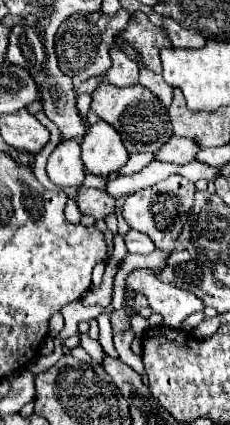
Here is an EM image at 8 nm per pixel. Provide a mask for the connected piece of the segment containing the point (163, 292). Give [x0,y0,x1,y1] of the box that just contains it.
[126,270,204,328]

